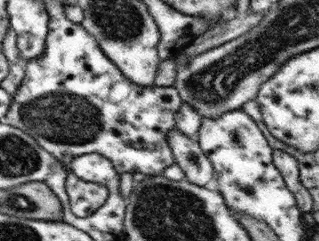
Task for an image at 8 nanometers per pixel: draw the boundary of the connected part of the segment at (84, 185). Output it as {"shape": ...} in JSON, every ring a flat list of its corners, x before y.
{"shape":[[73,173,67,177,67,192,72,211,81,218,93,215,108,198,108,189,104,185,92,185]]}

